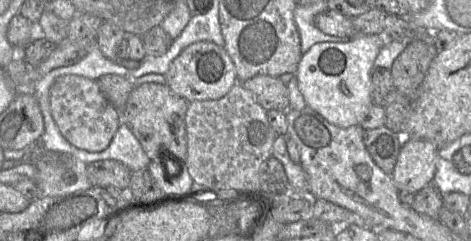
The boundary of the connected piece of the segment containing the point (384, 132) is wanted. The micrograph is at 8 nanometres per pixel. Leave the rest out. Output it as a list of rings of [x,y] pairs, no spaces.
[[[386,126],[364,130],[364,144],[375,164],[387,175],[392,176],[403,145],[403,136]]]

